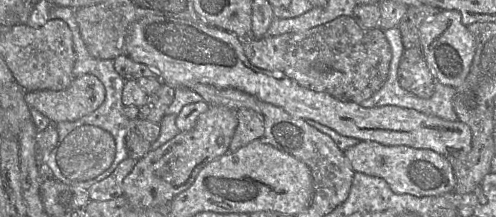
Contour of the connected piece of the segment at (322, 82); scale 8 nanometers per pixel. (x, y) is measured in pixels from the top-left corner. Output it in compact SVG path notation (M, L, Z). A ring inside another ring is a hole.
M339 16L303 32L290 32L261 39L241 39L249 62L261 69L284 74L300 86L326 92L338 100L360 104L385 83L392 51L384 31L361 27L352 16Z

